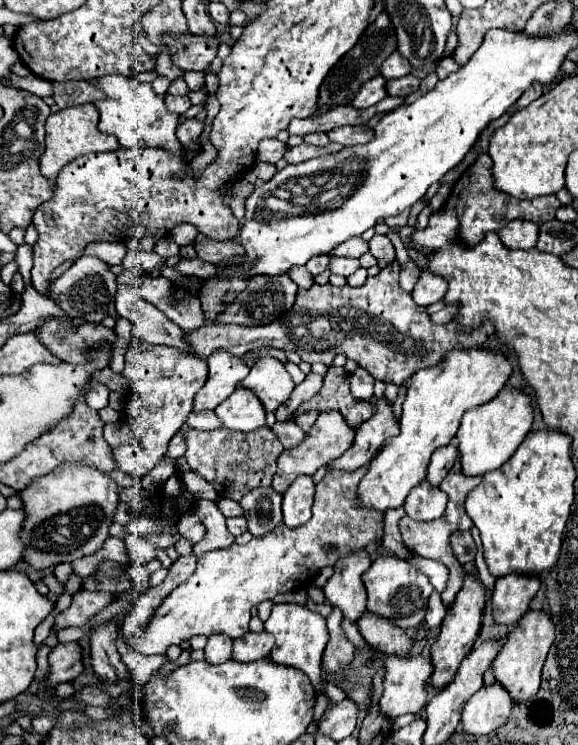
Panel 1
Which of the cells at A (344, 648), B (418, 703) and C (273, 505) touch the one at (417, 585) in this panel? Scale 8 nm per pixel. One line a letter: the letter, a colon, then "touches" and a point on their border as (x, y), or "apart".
A: apart
B: apart
C: apart

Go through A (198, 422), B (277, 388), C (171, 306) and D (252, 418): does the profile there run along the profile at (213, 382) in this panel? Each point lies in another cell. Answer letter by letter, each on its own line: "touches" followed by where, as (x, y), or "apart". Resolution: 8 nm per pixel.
A: touches (203, 411)
B: touches (244, 377)
C: apart
D: touches (226, 397)

